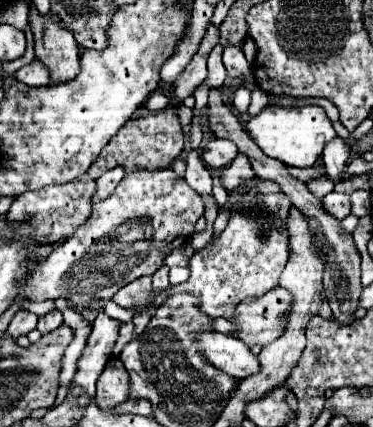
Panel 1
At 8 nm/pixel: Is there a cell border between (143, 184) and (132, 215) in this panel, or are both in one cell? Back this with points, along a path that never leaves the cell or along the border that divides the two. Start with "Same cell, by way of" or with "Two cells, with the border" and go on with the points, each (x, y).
Same cell, by way of (137, 198)

